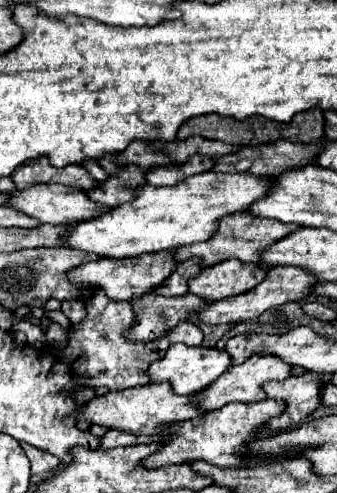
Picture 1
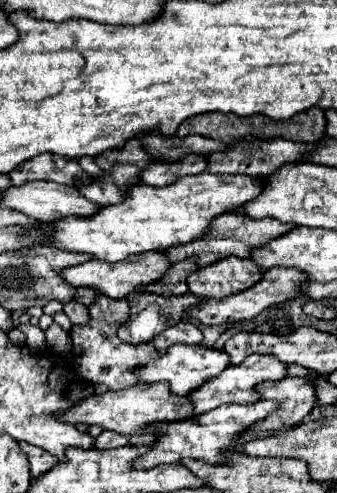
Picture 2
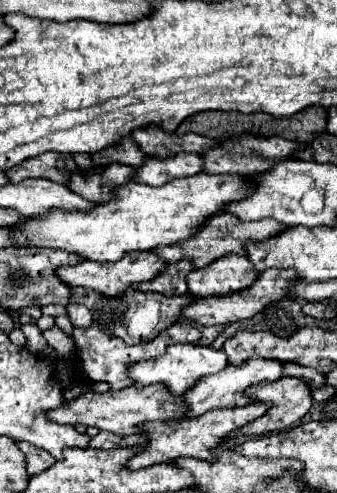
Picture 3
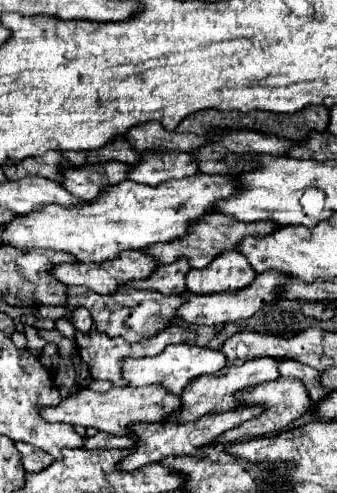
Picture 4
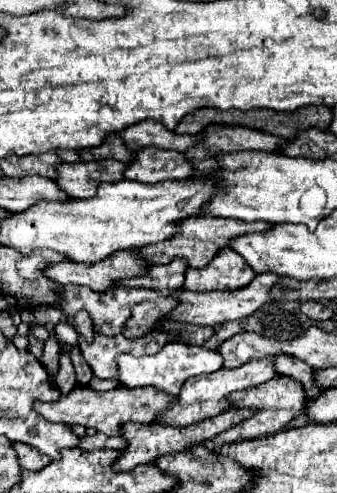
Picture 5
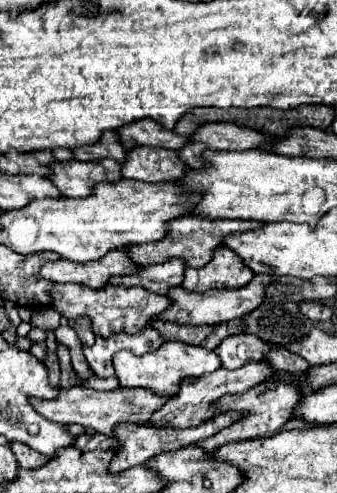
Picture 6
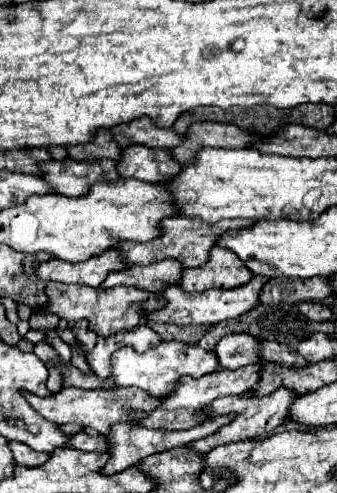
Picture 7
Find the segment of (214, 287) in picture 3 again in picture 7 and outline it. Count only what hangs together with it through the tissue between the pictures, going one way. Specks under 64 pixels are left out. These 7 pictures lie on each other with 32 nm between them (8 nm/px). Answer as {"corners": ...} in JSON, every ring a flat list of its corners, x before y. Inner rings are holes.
{"corners":[[214,248,208,264,200,268,184,268,180,286,184,292,204,292,210,288,238,288,252,280,252,272,228,248]]}

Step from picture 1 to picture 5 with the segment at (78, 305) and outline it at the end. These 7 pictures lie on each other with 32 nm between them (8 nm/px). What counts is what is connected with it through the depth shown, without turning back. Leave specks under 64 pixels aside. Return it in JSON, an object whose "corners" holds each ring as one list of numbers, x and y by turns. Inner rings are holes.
{"corners":[[80,310,76,316,74,316,74,328,76,328,76,332,78,334,82,334,86,340,92,340,92,320,90,320,90,316,88,316,88,312,86,310]]}

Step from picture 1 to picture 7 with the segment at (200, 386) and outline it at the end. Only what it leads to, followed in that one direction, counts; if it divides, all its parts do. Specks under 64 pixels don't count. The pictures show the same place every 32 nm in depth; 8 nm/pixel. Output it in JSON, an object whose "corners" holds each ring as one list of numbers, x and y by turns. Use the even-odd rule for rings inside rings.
{"corners":[[162,342,158,348,152,348,144,354,138,354,132,348,120,348,112,358,116,386,136,386,150,392,156,398,168,396,168,392,172,392,174,384,182,376,200,378,218,370,218,366,218,358,212,350,202,350,200,346,190,346,184,342]]}

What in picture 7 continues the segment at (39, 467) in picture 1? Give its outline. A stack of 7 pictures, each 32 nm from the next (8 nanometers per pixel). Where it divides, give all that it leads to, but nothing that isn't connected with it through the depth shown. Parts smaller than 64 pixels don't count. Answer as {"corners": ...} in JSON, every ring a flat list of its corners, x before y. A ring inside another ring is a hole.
{"corners":[[10,442,10,450,12,450,12,454,14,454,14,460,16,460,20,466,42,466,44,460,50,458,48,454,36,452,36,450,24,446,22,442]]}

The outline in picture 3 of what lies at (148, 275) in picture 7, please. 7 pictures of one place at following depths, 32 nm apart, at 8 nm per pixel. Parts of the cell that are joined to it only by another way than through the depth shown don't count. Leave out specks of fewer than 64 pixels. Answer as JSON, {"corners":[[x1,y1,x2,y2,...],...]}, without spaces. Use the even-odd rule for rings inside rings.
{"corners":[[180,260,176,264,168,264,156,280,150,280,148,284,138,284,136,290,144,292,158,292,162,296,174,296,174,294,186,294,186,276,194,270,192,260]]}

